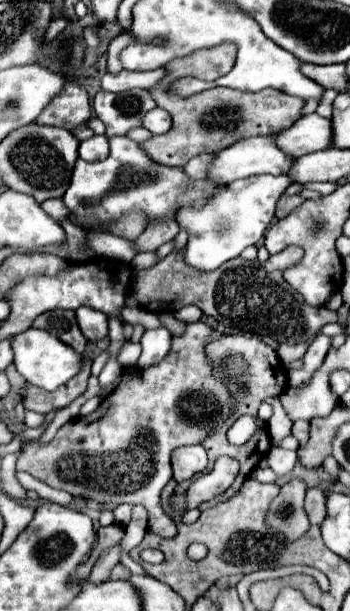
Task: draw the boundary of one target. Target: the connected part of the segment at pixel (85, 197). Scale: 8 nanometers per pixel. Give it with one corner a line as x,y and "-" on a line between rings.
126,136
112,138
112,152
102,162
78,160
70,188
64,194
64,204
78,222
98,224
100,228
84,228
86,232
108,232
108,224
120,220
128,212
140,212
146,216
146,232
136,240
140,252
156,250
164,242
172,240
180,228
176,214
186,204
206,204
218,184
207,179
192,180
184,168
166,168
164,164
154,164
142,152
142,146

